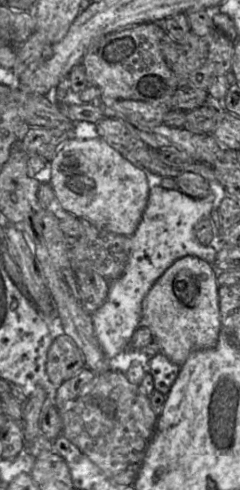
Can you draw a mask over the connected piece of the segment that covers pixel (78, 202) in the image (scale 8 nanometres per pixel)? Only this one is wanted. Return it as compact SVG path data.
M69 137L62 143L50 165L50 185L64 210L78 219L86 219L103 231L124 236L131 236L136 231L150 191L144 169L133 165L100 137Z

